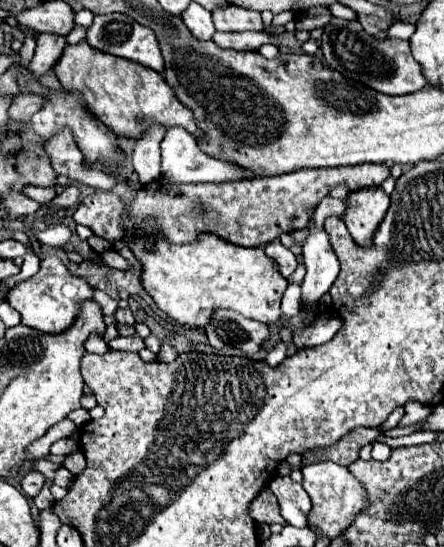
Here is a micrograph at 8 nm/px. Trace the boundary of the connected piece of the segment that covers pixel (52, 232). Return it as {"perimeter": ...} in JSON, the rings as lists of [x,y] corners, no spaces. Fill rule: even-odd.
{"perimeter":[[[55,222],[55,224],[47,226],[47,228],[45,228],[45,232],[35,230],[35,236],[39,236],[41,244],[63,248],[63,246],[69,242],[69,238],[71,238],[71,228],[69,228],[69,226],[65,226],[63,222]]]}

